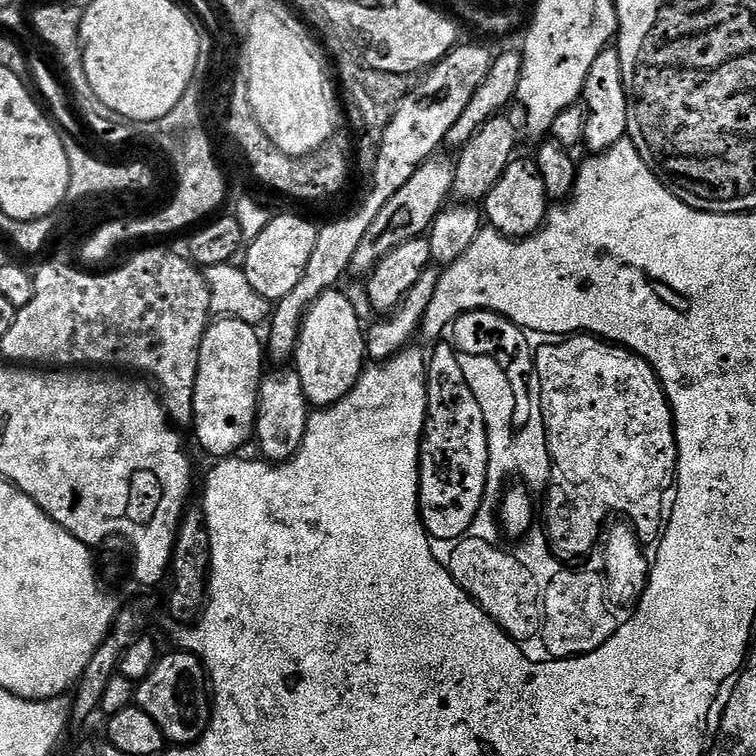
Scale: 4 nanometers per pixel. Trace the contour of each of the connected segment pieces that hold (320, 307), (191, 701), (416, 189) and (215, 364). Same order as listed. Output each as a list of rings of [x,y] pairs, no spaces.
[[[327,291],[311,304],[294,353],[294,370],[300,376],[304,397],[317,409],[329,408],[348,395],[366,368],[365,329],[360,329],[355,306],[338,291]]]
[[[183,650],[159,657],[146,679],[136,684],[135,707],[146,710],[162,730],[165,741],[172,746],[187,746],[204,736],[212,721],[212,693],[208,672],[202,661]]]
[[[433,158],[427,164],[416,169],[415,174],[394,194],[379,214],[373,218],[373,224],[366,230],[361,245],[353,256],[351,271],[371,273],[377,262],[386,258],[398,246],[402,246],[408,240],[423,237],[431,229],[441,208],[449,203],[452,191],[453,165],[439,158]]]
[[[216,318],[209,323],[200,343],[196,382],[192,385],[192,415],[196,438],[212,458],[228,458],[253,439],[256,431],[256,409],[260,403],[260,381],[265,375],[266,348],[255,327],[235,318]]]

